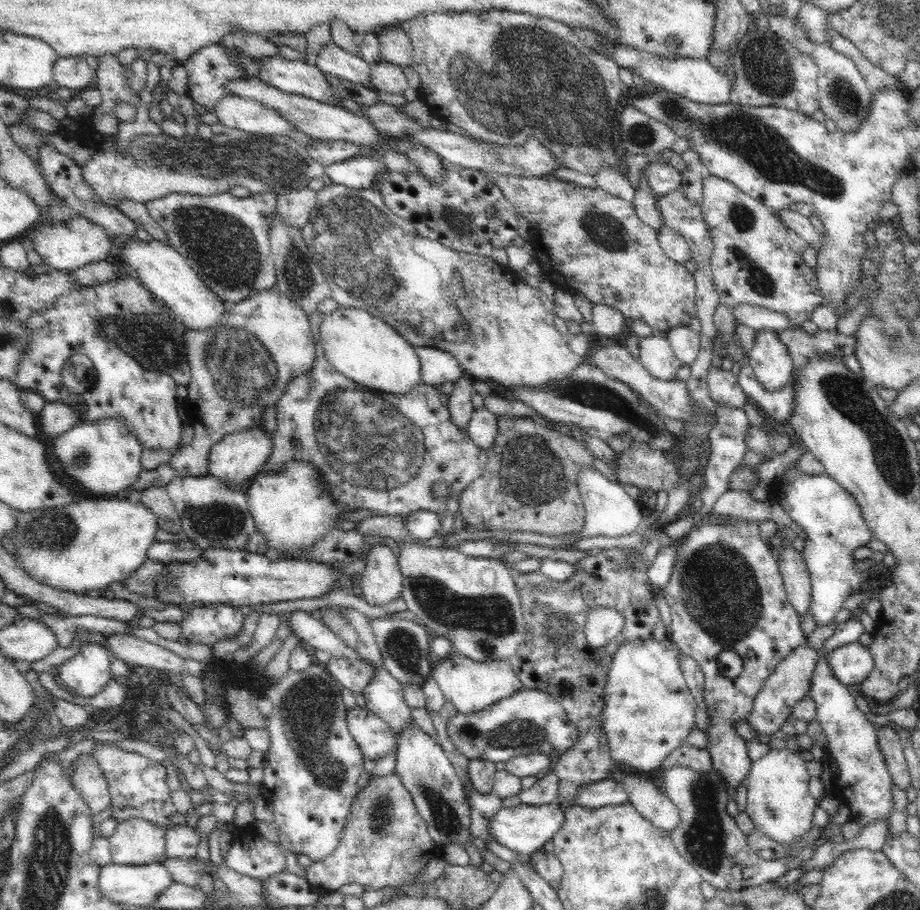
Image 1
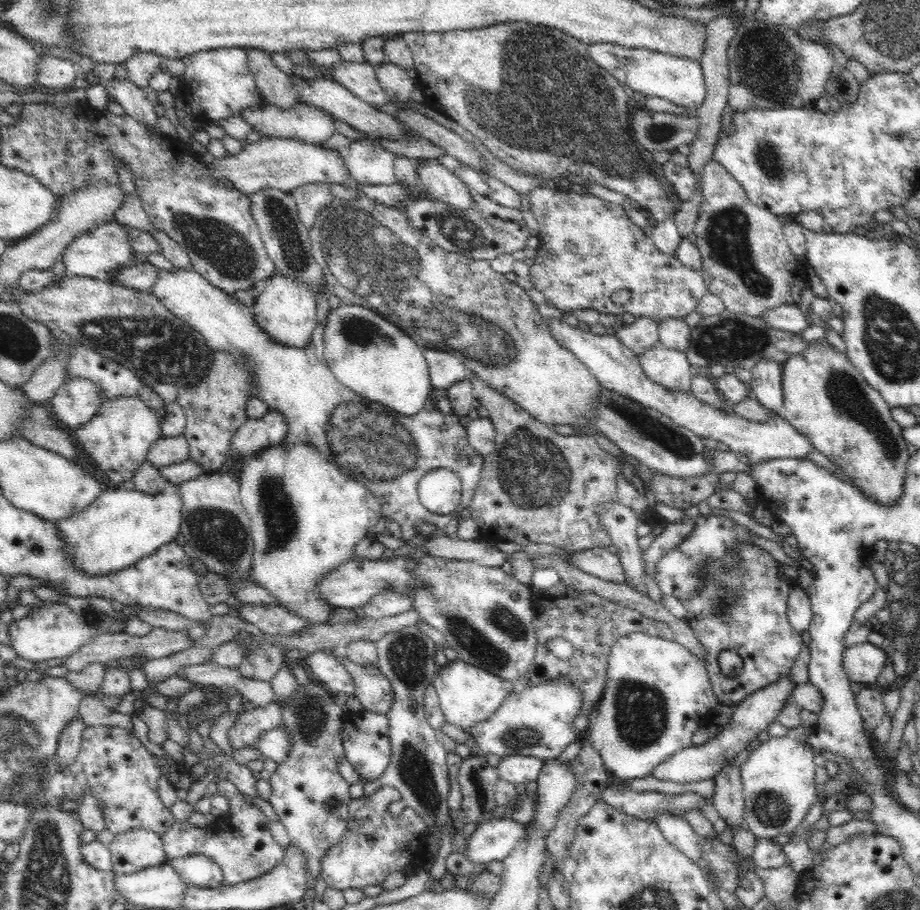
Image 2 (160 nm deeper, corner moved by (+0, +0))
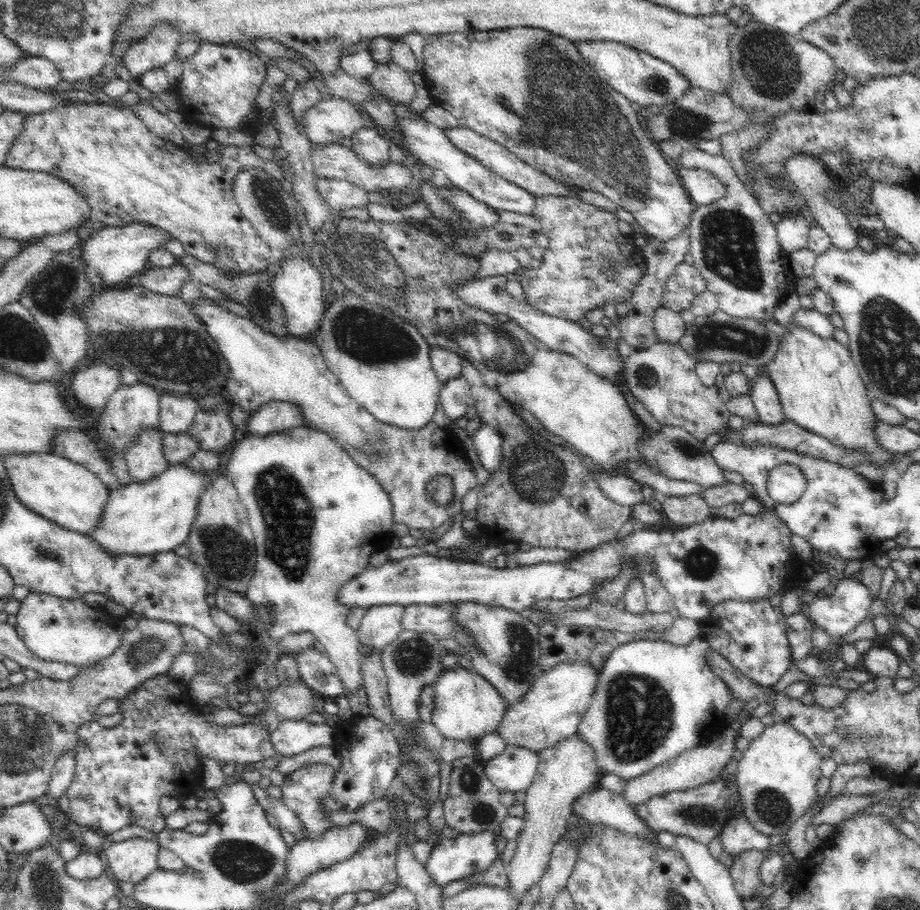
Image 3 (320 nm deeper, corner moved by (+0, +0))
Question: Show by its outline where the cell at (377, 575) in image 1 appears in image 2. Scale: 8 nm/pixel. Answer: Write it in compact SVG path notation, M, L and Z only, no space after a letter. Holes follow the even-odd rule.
M384 591L372 597L360 610L368 619L388 619L413 608L412 599L396 591Z

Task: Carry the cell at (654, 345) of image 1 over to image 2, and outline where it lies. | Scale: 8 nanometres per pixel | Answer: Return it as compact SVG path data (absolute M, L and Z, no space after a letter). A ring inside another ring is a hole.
M658 341L637 357L650 381L668 391L692 393L691 378L694 374L685 352L666 348Z

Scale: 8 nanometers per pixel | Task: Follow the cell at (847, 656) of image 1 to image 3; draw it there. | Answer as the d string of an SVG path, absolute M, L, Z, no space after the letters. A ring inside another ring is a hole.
M871 647L864 652L860 668L867 671L875 679L888 678L894 680L899 671L900 658L890 648Z

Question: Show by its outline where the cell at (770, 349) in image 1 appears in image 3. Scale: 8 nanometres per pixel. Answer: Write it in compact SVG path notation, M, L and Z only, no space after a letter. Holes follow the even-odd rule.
M761 369L757 377L750 380L750 383L751 389L748 394L756 409L757 422L768 426L783 423L787 418L770 375Z

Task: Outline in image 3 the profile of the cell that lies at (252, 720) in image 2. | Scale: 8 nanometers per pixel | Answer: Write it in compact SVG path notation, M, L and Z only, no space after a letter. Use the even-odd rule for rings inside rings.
M168 673L146 680L124 699L120 699L118 704L122 720L114 728L87 723L77 732L79 739L74 750L72 785L64 792L64 796L57 799L67 819L83 828L91 827L112 833L135 824L159 833L166 829L165 816L158 805L160 800L173 797L180 801L202 785L200 768L203 758L212 758L221 764L253 764L258 760L279 757L270 735L260 724L218 726L209 722L201 713L201 706L197 706L188 696L184 684L172 679Z

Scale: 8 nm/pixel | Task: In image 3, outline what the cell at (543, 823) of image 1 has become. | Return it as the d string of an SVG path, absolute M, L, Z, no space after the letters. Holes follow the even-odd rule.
M481 832L478 834L461 834L456 838L444 837L432 847L431 853L424 864L424 868L432 882L438 886L444 886L453 880L460 880L472 873L485 871L501 853L502 846L497 843L496 834L493 832Z

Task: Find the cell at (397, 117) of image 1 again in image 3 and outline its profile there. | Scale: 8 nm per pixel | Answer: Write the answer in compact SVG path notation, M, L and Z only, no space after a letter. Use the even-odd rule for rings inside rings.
M458 126L455 128L446 128L443 130L444 134L456 145L456 148L467 152L470 156L476 157L484 167L492 170L492 172L502 176L505 180L511 181L513 184L524 188L530 192L534 197L538 196L554 196L555 198L577 198L580 200L579 193L584 191L584 188L568 185L558 180L552 179L548 174L530 167L528 163L524 162L522 158L504 148L501 144L470 130Z

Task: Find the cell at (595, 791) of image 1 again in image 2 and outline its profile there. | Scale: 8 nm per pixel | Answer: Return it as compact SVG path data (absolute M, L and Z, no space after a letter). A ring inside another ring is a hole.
M613 780L609 788L604 790L603 802L636 819L655 822L655 818L664 813L672 813L684 819L686 813L694 810L703 814L708 801L696 792L684 792L676 796L660 792L624 790Z

